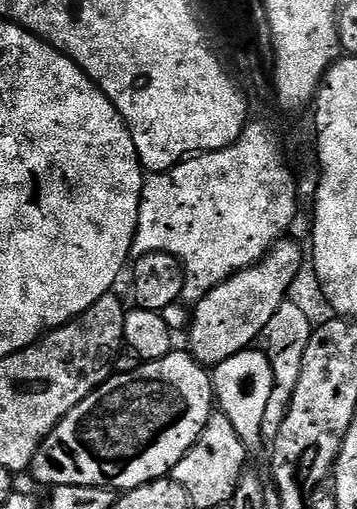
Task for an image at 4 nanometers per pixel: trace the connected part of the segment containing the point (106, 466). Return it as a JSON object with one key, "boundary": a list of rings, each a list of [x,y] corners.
{"boundary":[[[173,349],[165,357],[160,359],[148,359],[138,364],[132,371],[120,370],[118,373],[112,374],[110,379],[105,380],[97,389],[93,389],[93,393],[89,393],[89,397],[85,397],[65,416],[62,421],[43,439],[43,444],[37,449],[37,453],[31,458],[31,466],[29,475],[32,475],[39,483],[44,483],[47,489],[60,487],[61,485],[97,485],[98,487],[107,487],[110,491],[122,493],[132,491],[146,483],[152,483],[158,479],[165,479],[170,476],[171,471],[177,465],[177,461],[181,461],[181,457],[185,457],[185,453],[189,453],[189,449],[197,441],[197,437],[205,429],[205,425],[209,421],[209,417],[213,414],[213,388],[211,386],[211,375],[208,368],[201,363],[196,363],[186,350],[179,351]]]}

